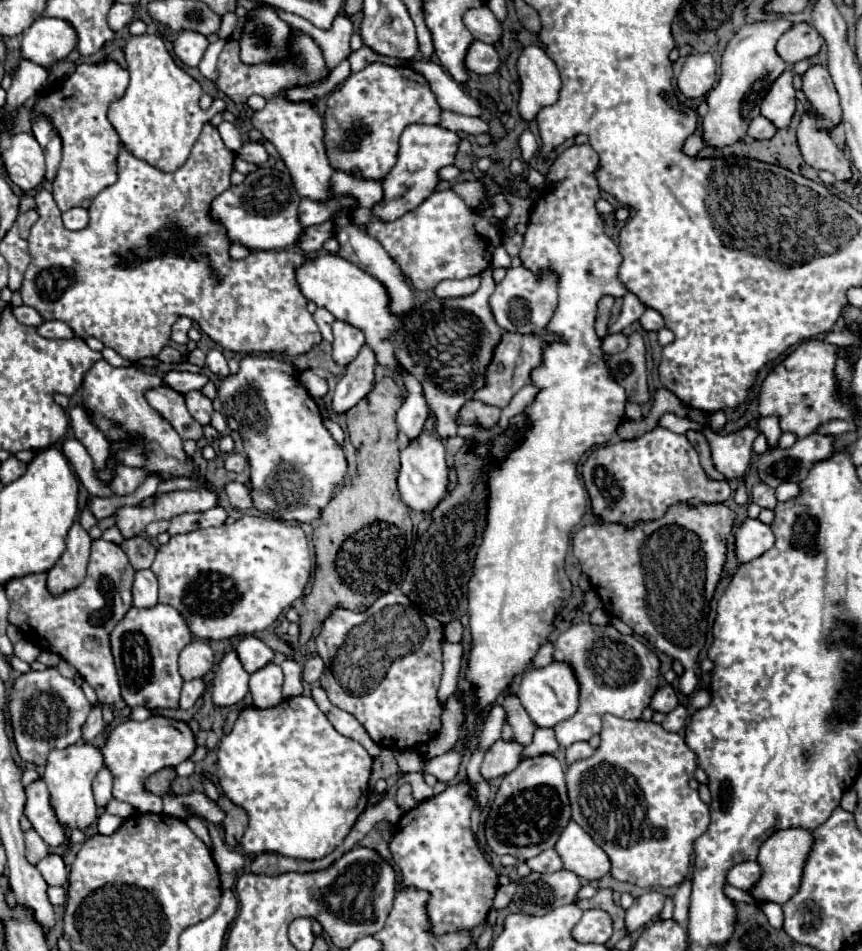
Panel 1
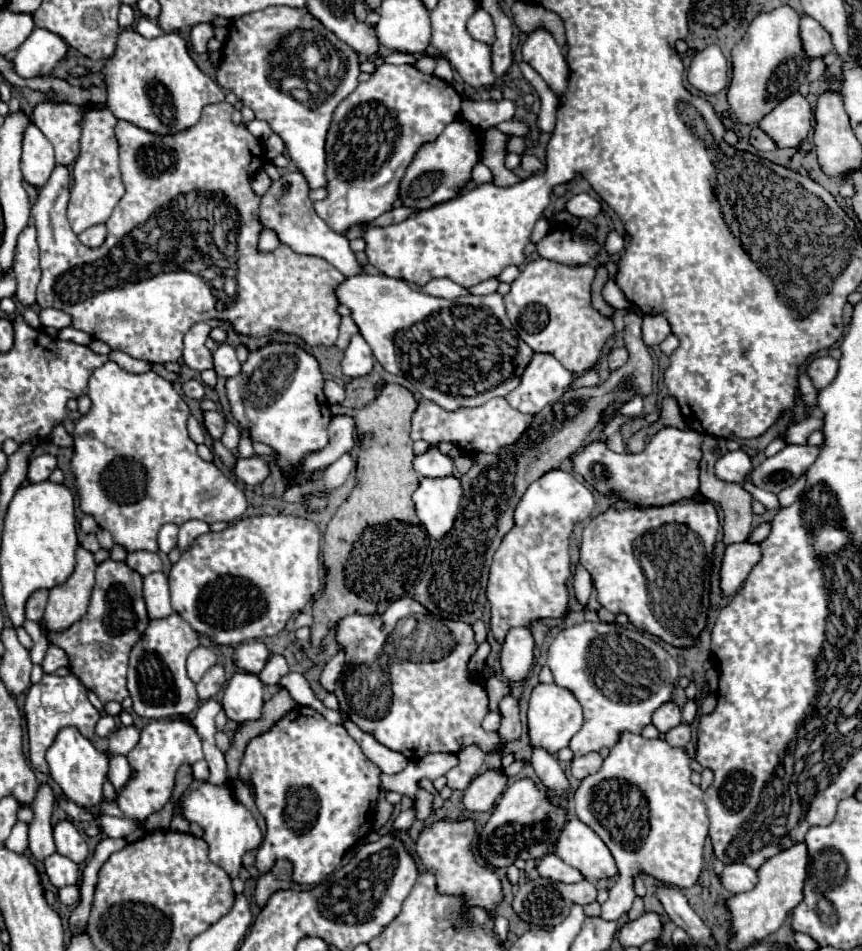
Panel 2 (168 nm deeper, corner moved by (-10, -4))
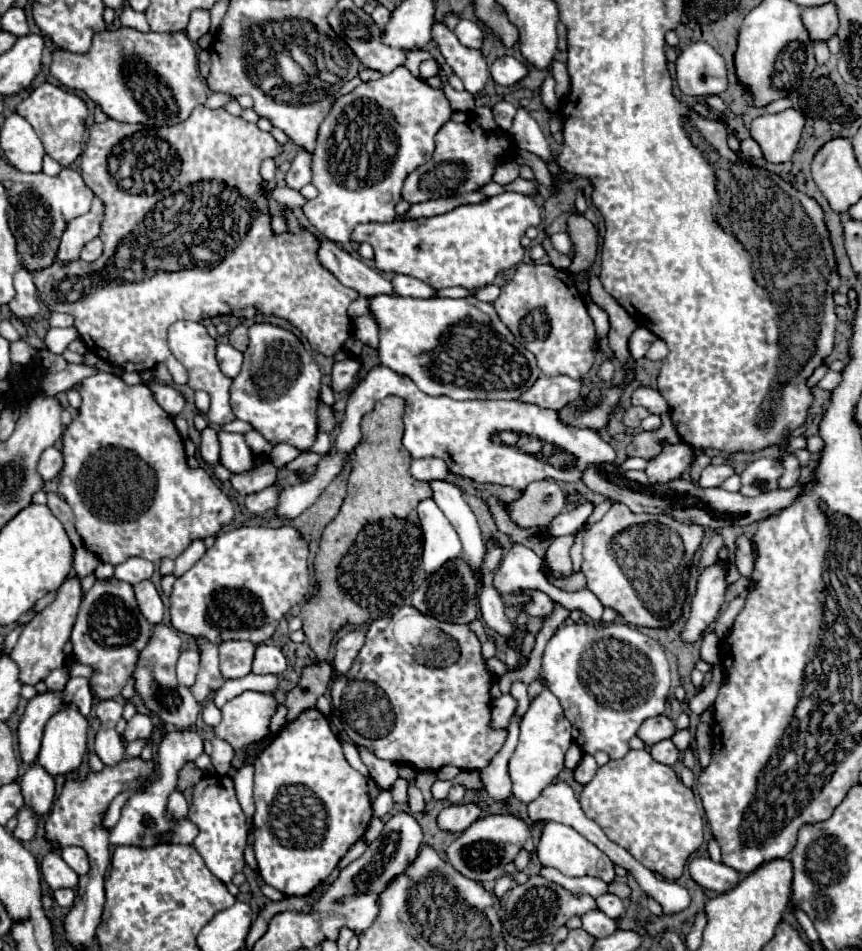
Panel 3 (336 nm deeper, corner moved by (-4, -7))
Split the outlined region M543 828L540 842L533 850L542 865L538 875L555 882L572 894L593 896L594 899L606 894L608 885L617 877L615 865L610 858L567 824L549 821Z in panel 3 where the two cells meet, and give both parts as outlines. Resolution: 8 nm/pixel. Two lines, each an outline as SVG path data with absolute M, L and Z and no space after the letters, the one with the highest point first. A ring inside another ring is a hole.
M549 821L543 827L540 835L540 842L533 850L533 854L539 858L542 866L556 868L564 875L571 877L593 876L600 878L601 881L610 885L617 876L615 874L615 865L604 852L592 845L587 838L584 838L580 832L574 830L567 824Z
M546 866L540 868L538 875L550 880L550 882L555 882L572 894L593 896L596 899L608 891L608 884L593 876L571 877L562 874L556 868Z

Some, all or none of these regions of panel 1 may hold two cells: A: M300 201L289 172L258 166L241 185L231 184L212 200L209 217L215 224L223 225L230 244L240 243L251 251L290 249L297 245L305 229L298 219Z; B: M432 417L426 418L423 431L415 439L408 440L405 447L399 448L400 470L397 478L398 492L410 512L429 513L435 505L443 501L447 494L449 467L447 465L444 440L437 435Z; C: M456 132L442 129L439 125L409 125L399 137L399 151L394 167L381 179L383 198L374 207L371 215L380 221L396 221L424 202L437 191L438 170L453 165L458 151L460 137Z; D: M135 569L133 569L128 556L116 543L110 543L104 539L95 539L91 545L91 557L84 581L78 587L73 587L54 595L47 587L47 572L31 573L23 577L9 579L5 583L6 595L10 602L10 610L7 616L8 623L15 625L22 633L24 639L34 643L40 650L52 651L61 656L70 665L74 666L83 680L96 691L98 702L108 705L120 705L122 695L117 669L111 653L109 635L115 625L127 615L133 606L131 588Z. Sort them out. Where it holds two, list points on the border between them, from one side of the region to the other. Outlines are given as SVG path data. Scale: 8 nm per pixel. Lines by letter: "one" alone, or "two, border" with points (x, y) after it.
A: one
B: one
C: one
D: one

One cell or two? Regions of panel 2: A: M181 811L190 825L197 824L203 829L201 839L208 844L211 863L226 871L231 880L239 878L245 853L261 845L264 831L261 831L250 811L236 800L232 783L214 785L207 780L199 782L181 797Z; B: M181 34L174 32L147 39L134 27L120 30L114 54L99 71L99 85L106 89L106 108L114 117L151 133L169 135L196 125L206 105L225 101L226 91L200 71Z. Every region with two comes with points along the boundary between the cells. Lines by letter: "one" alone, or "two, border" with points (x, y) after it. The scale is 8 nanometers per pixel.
A: one
B: one

